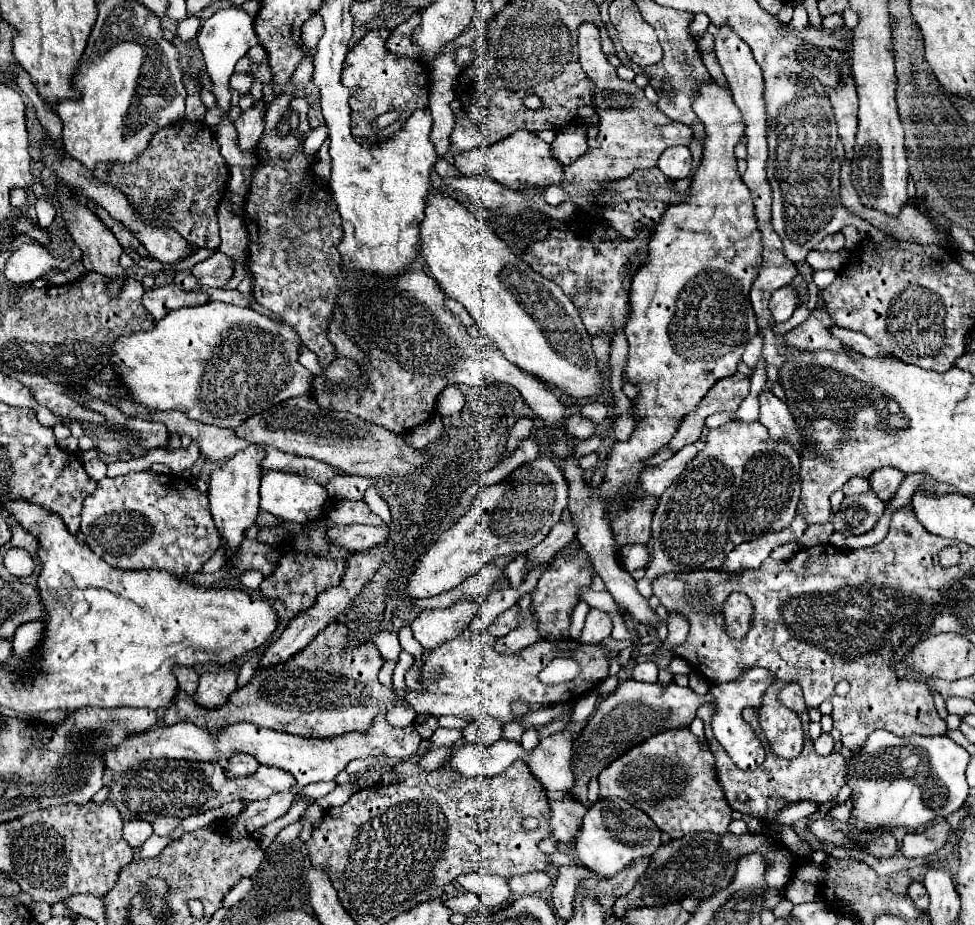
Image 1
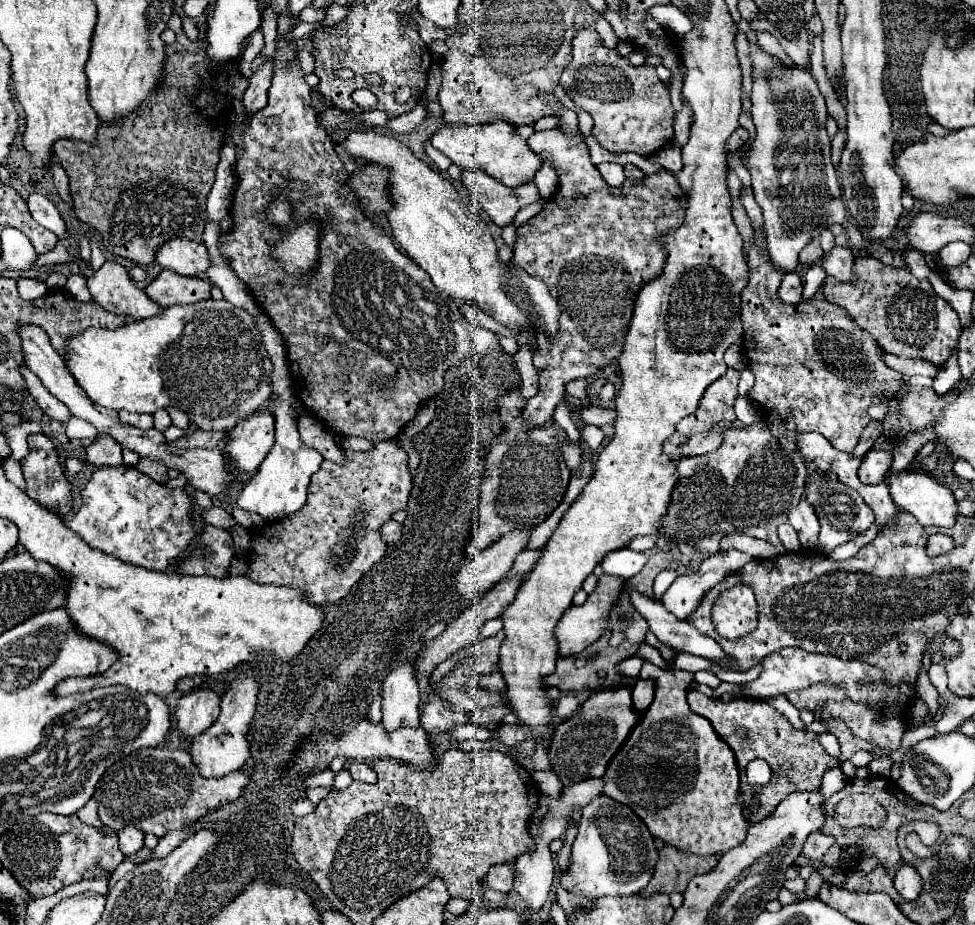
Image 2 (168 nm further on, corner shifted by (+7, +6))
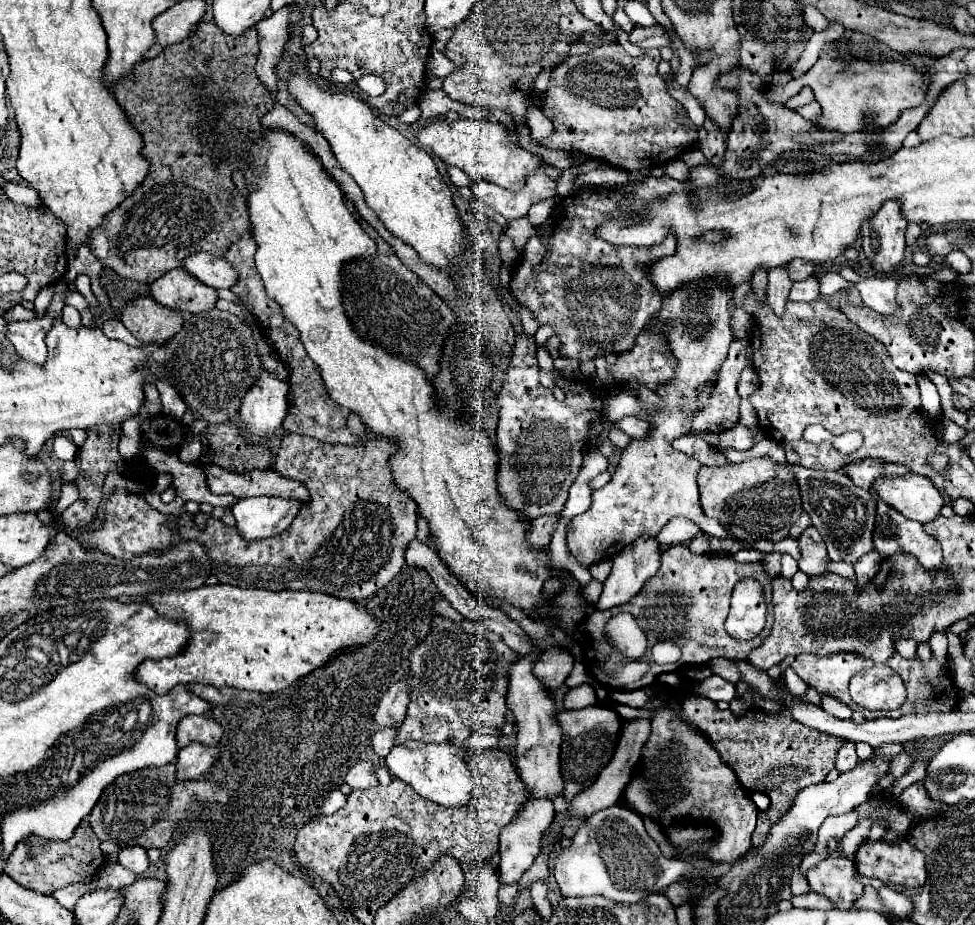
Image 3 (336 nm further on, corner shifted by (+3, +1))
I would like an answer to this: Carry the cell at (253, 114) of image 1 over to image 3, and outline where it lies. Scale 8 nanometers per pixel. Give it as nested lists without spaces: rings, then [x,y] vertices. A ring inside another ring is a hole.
[[[284,6],[278,12],[270,14],[268,18],[264,18],[256,24],[258,46],[260,46],[256,74],[260,78],[260,84],[270,92],[272,98],[276,98],[276,94],[278,94],[276,64],[282,58],[284,44],[288,42],[288,28],[286,28],[288,14],[290,14],[290,8]]]

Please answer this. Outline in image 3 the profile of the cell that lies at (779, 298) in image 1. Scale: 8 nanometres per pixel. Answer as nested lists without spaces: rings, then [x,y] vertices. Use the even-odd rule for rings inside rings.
[[[806,278],[806,280],[800,280],[800,282],[794,282],[792,290],[790,290],[790,300],[794,302],[812,302],[820,296],[818,292],[818,278]]]

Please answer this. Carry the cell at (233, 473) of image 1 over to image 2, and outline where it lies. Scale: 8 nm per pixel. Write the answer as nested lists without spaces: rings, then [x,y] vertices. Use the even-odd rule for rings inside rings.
[[[258,409],[254,415],[238,421],[228,435],[226,455],[232,467],[246,475],[260,467],[270,447],[274,445],[274,417],[268,409]]]

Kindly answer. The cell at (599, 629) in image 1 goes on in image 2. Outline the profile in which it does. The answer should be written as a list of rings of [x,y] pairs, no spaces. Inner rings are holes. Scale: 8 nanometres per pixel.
[[[602,573],[600,579],[598,579],[598,587],[592,595],[588,595],[586,603],[584,605],[572,605],[564,615],[562,619],[558,621],[556,625],[556,643],[558,643],[558,657],[572,657],[572,655],[578,655],[582,653],[588,645],[592,645],[604,625],[606,625],[606,619],[608,619],[608,613],[612,609],[612,605],[618,601],[620,597],[620,589],[622,589],[622,581],[618,579],[618,575],[608,575],[608,573]]]

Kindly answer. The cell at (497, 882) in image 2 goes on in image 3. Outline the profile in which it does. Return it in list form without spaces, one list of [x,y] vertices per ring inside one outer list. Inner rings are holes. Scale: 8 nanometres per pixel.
[[[534,798],[530,800],[530,804],[526,804],[526,808],[522,810],[522,816],[518,816],[518,820],[514,820],[514,824],[502,828],[500,832],[500,864],[498,864],[498,876],[500,876],[500,884],[516,884],[520,880],[520,876],[532,866],[534,858],[538,856],[538,842],[542,832],[552,824],[554,820],[554,806],[548,798]]]

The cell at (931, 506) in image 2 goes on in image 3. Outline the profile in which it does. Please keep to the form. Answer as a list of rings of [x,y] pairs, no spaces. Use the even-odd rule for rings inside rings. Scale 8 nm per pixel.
[[[912,472],[904,476],[880,476],[874,482],[874,492],[900,514],[922,524],[938,518],[944,506],[944,496],[932,480]]]

